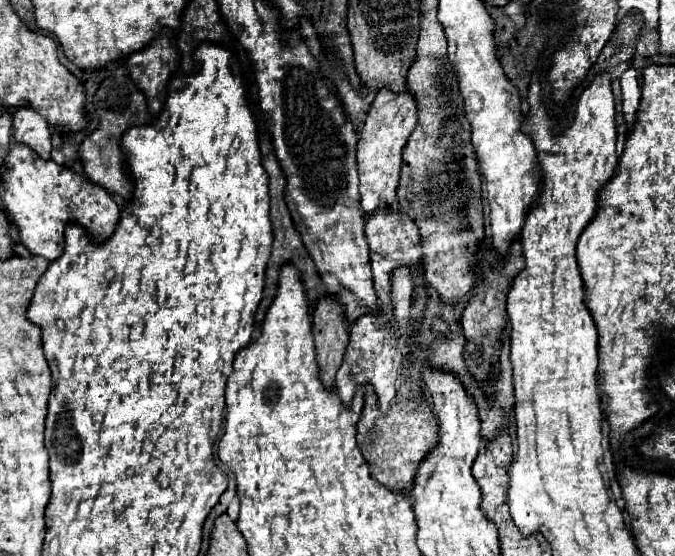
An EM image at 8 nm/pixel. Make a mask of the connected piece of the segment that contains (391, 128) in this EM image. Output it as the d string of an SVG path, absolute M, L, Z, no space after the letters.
M381 87L371 103L367 121L363 131L359 133L357 143L357 165L359 165L359 189L361 189L361 209L375 211L379 203L393 203L397 183L399 183L399 169L401 169L401 151L415 129L417 123L417 103L411 97L411 91L395 93L387 87Z

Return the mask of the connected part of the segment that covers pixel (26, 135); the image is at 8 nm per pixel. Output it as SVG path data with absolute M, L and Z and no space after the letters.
M31 107L13 111L13 141L29 145L43 159L49 159L51 155L51 129L37 111L31 111Z

